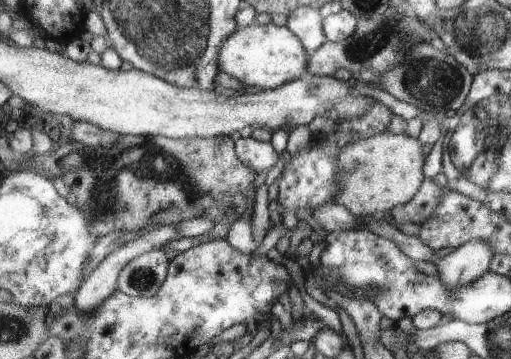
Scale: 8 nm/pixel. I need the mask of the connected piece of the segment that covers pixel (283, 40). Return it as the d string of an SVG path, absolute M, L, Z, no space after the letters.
M253 23L243 29L238 29L233 36L230 36L229 40L226 40L226 43L222 46L221 70L240 80L246 87L258 86L262 90L276 90L276 88L281 88L290 82L294 82L294 80L304 79L309 75L309 54L302 40L288 26L278 26L278 24L273 23L262 26Z

